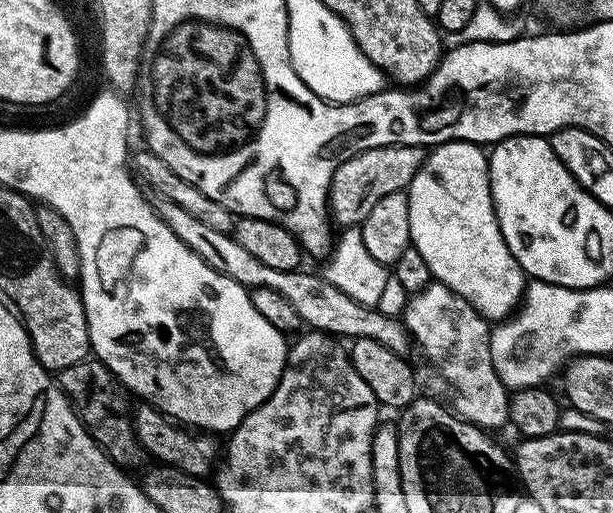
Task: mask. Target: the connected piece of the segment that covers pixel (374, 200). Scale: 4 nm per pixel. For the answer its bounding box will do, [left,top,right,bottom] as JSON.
[328,146,425,228]

